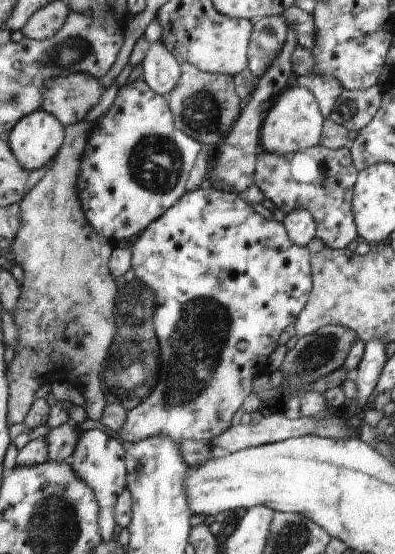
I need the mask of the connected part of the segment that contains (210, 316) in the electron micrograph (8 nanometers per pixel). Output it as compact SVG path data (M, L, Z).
M209 176L207 180L201 185L200 188L197 188L194 191L187 191L184 195L181 196L181 200L178 200L177 204L174 204L174 207L171 207L164 215L161 216L160 219L154 220L153 224L149 225L149 228L146 228L144 231L140 232L136 237L134 237L131 241L130 252L132 252L131 258L131 268L134 270L135 277L142 280L142 282L146 285L146 288L150 288L152 292L154 292L154 296L156 296L156 312L153 317L153 327L154 333L157 333L158 344L160 345L160 362L161 367L158 368L158 381L156 386L154 386L153 392L150 392L150 396L148 399L142 400L142 403L138 404L137 407L132 408L132 410L127 411L125 416L125 422L118 430L118 436L124 440L125 443L135 443L141 440L146 440L146 438L150 438L151 436L168 436L170 440L174 440L174 442L179 443L182 440L207 440L212 441L218 435L221 435L228 426L230 426L230 422L232 422L232 418L234 418L234 414L236 414L236 410L242 406L242 402L244 402L244 398L252 392L252 378L260 372L260 368L264 369L264 366L268 366L266 362L266 358L274 352L274 348L268 348L268 336L270 336L270 342L272 344L276 344L276 340L278 340L278 336L284 332L284 328L288 328L290 324L294 324L296 322L296 318L298 318L298 314L304 310L304 306L306 306L306 302L308 302L308 298L310 298L310 290L312 290L312 273L310 266L310 258L311 252L308 252L308 248L303 246L298 246L294 244L293 240L290 240L289 232L286 232L285 224L282 224L282 221L278 222L276 219L268 220L268 218L263 218L258 212L254 211L252 207L250 207L243 196L234 193L227 193L221 190L216 190L212 187L212 183L209 182Z

